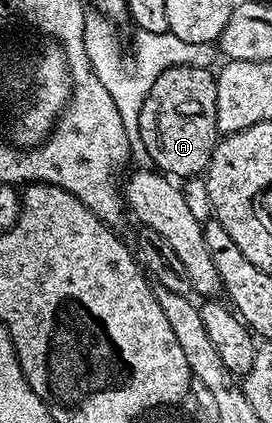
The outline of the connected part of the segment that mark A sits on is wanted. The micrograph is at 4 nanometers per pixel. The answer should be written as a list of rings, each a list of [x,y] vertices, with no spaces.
[[[192,63],[189,65],[173,65],[168,67],[156,83],[152,83],[152,91],[144,99],[144,107],[140,107],[138,116],[140,139],[144,139],[144,147],[148,147],[150,165],[157,172],[169,175],[174,179],[185,179],[205,174],[206,168],[220,140],[216,127],[216,77],[210,69],[201,69]]]

